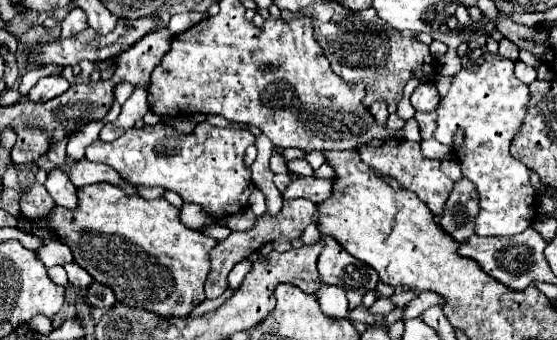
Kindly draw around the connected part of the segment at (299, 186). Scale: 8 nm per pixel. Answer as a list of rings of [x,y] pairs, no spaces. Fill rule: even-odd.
[[[299,178],[289,184],[283,198],[307,198],[315,204],[327,200],[333,194],[333,178]]]

